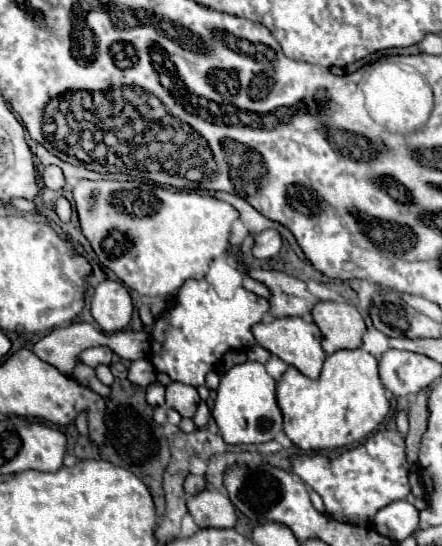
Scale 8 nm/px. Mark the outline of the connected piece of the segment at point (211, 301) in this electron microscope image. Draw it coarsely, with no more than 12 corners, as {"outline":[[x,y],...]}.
{"outline":[[187,280],[155,320],[151,362],[199,388],[255,346],[267,300]]}

